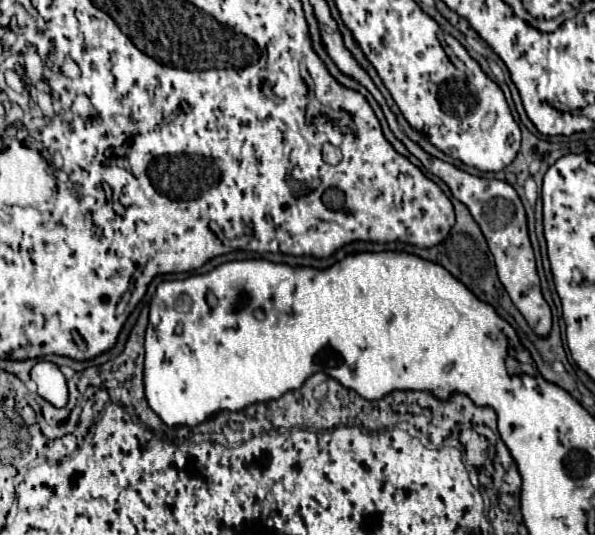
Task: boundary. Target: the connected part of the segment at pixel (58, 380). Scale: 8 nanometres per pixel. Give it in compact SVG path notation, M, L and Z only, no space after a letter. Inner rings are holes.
M39 360L31 372L31 380L37 384L37 394L51 402L53 406L65 406L67 404L67 382L61 370L47 360Z

